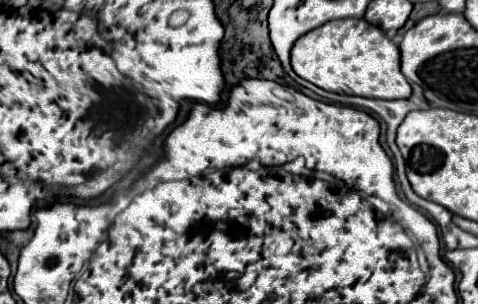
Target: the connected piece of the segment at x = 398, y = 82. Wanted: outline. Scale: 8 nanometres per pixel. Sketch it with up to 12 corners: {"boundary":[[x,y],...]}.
{"boundary":[[337,19],[291,49],[301,79],[333,93],[411,97],[399,47]]}

